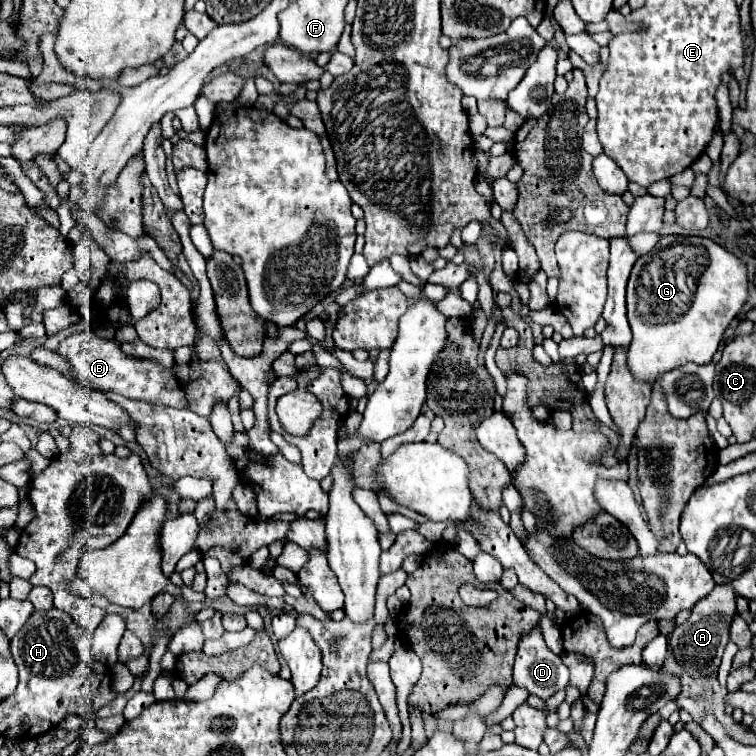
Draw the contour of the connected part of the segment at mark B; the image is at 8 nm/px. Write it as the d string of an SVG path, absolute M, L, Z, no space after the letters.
M83 331L67 337L57 349L59 355L67 357L75 371L75 381L85 389L111 389L131 399L145 399L151 403L163 403L175 409L191 409L203 417L209 417L211 407L217 399L229 401L237 381L231 377L227 367L217 363L187 363L173 365L171 369L159 367L155 361L141 361L121 353L115 341L99 339L93 331Z

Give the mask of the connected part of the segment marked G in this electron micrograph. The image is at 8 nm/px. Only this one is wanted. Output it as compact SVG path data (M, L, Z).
M661 235L657 245L633 265L627 283L627 317L633 331L627 363L637 379L655 383L659 375L689 361L711 363L725 329L749 297L747 265L711 239Z

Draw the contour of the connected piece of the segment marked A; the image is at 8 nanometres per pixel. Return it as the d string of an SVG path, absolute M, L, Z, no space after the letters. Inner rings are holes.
M715 585L715 589L703 597L693 609L685 623L677 625L669 635L675 661L683 671L689 671L693 679L711 677L717 673L723 649L729 641L729 623L735 615L735 593L729 585Z

